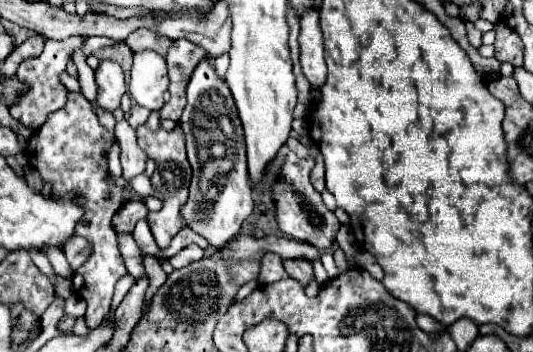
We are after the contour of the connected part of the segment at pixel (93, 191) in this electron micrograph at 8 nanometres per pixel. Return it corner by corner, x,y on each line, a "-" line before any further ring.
69,93
69,101
63,109
51,113
43,127
39,127
27,145
27,159
33,169
39,171
45,183
51,183
53,195
77,193
75,203
83,207
83,217
75,227
75,235
85,237
91,245
91,255
73,275
73,289
79,297
87,301
85,321
89,329
99,327
103,317
107,317
115,283
127,273
123,257
117,249
117,235
111,227
111,219
129,195
117,187
107,169
107,151
115,143
113,135
99,125
97,115
93,113
89,101
79,93

